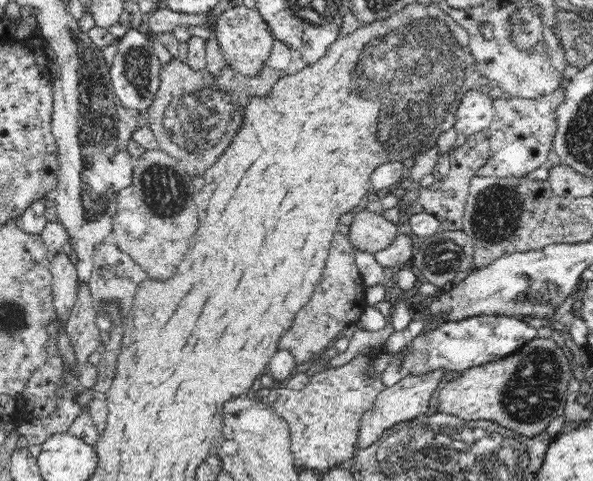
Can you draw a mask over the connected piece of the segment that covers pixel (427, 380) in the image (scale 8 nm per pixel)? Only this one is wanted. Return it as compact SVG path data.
M442 369L436 370L424 376L405 376L394 386L390 386L382 390L374 402L371 410L368 410L361 419L358 430L358 438L356 438L356 450L367 449L371 444L374 444L388 428L400 424L400 422L407 422L409 419L414 419L425 414L429 410L430 397L438 387L442 377L447 372Z

